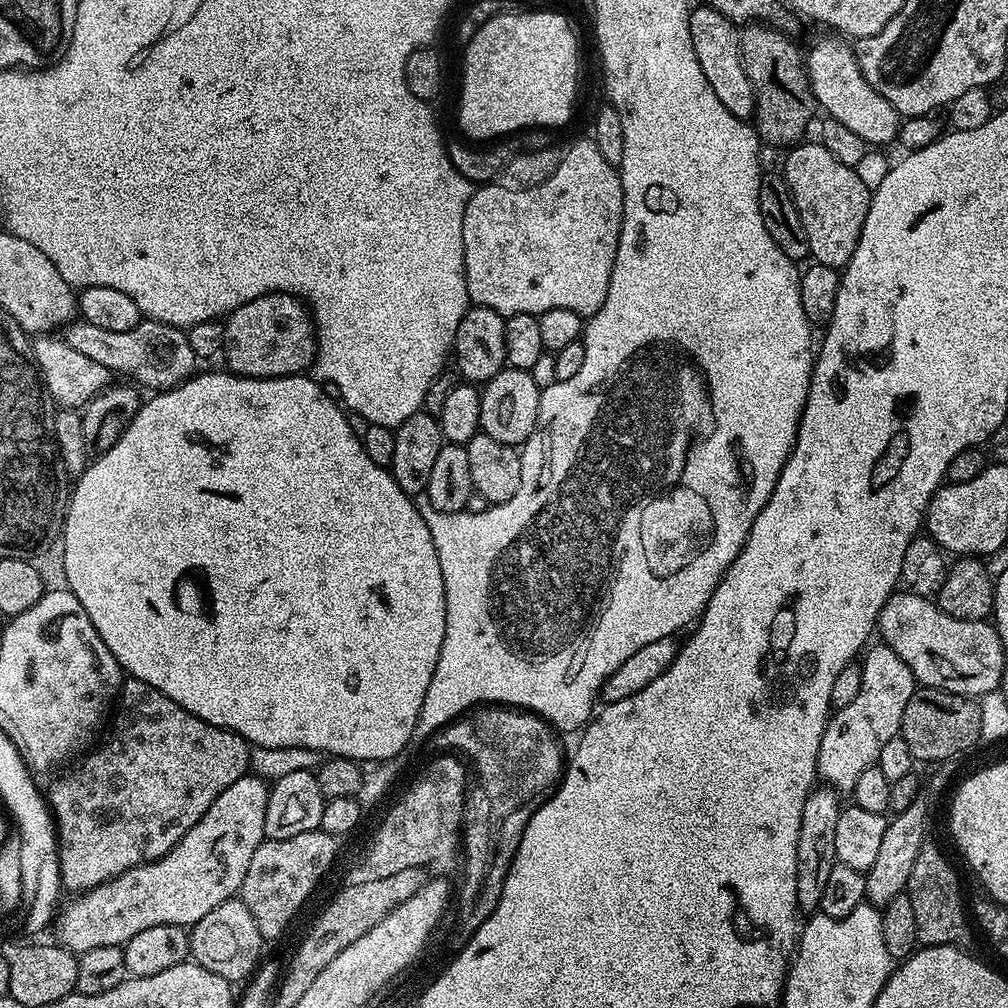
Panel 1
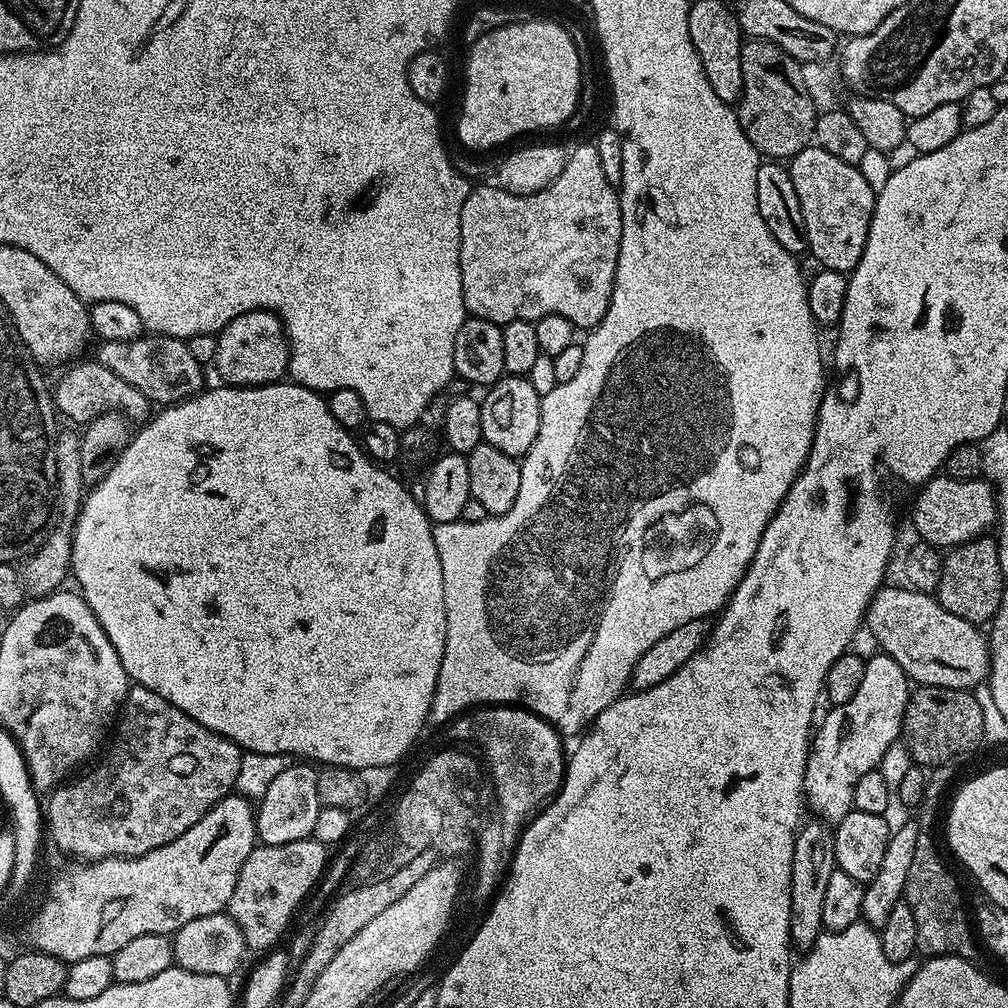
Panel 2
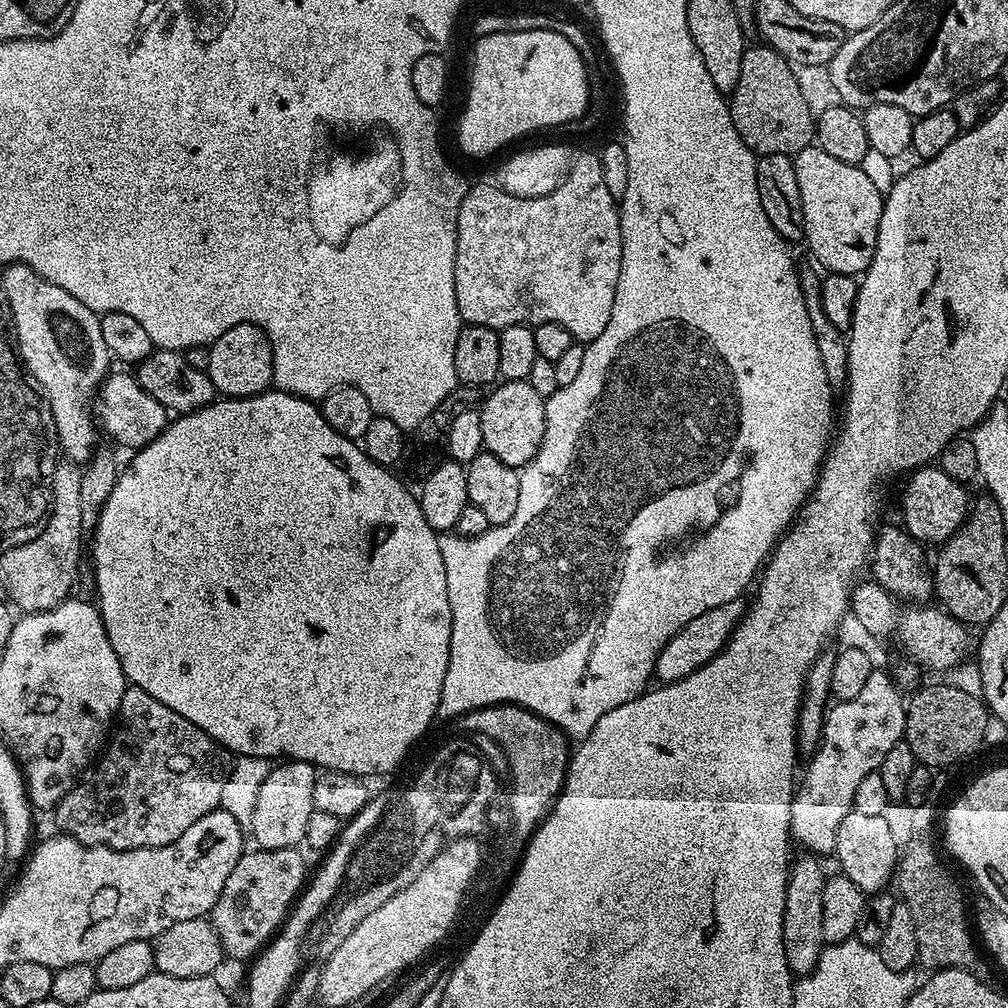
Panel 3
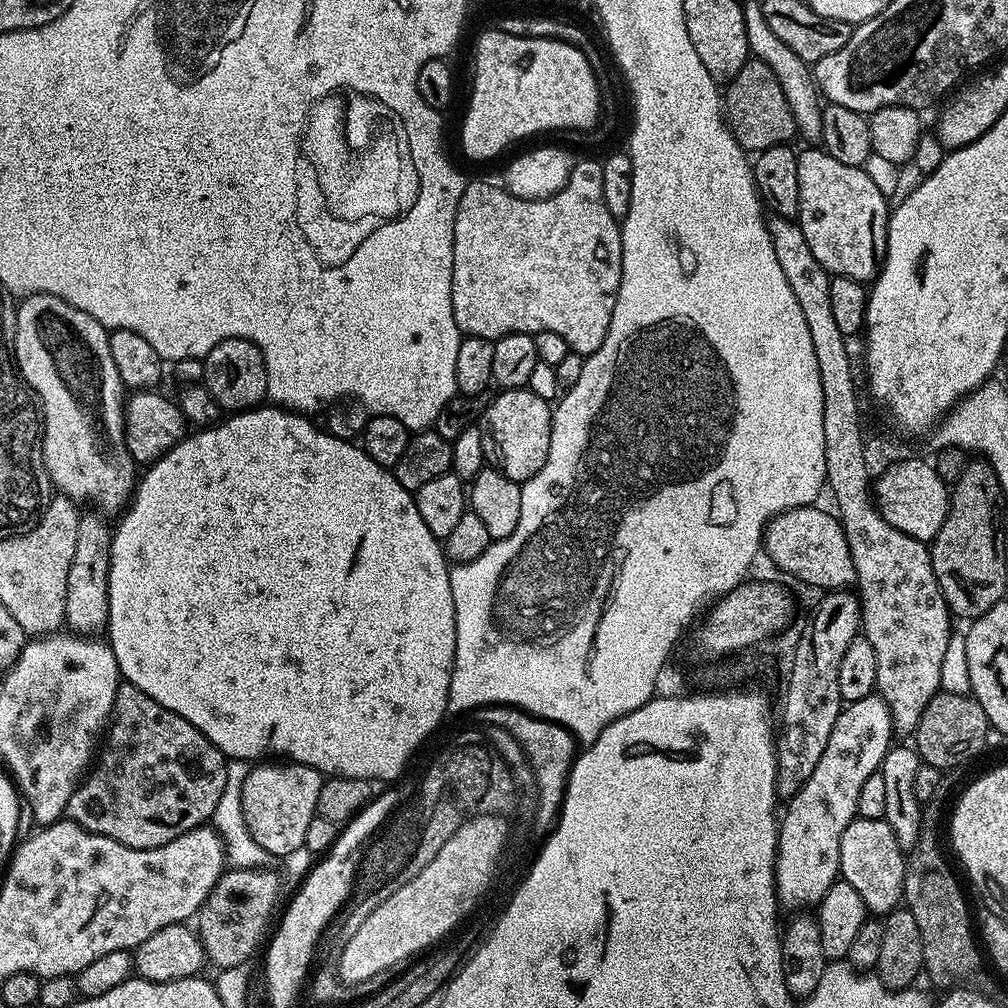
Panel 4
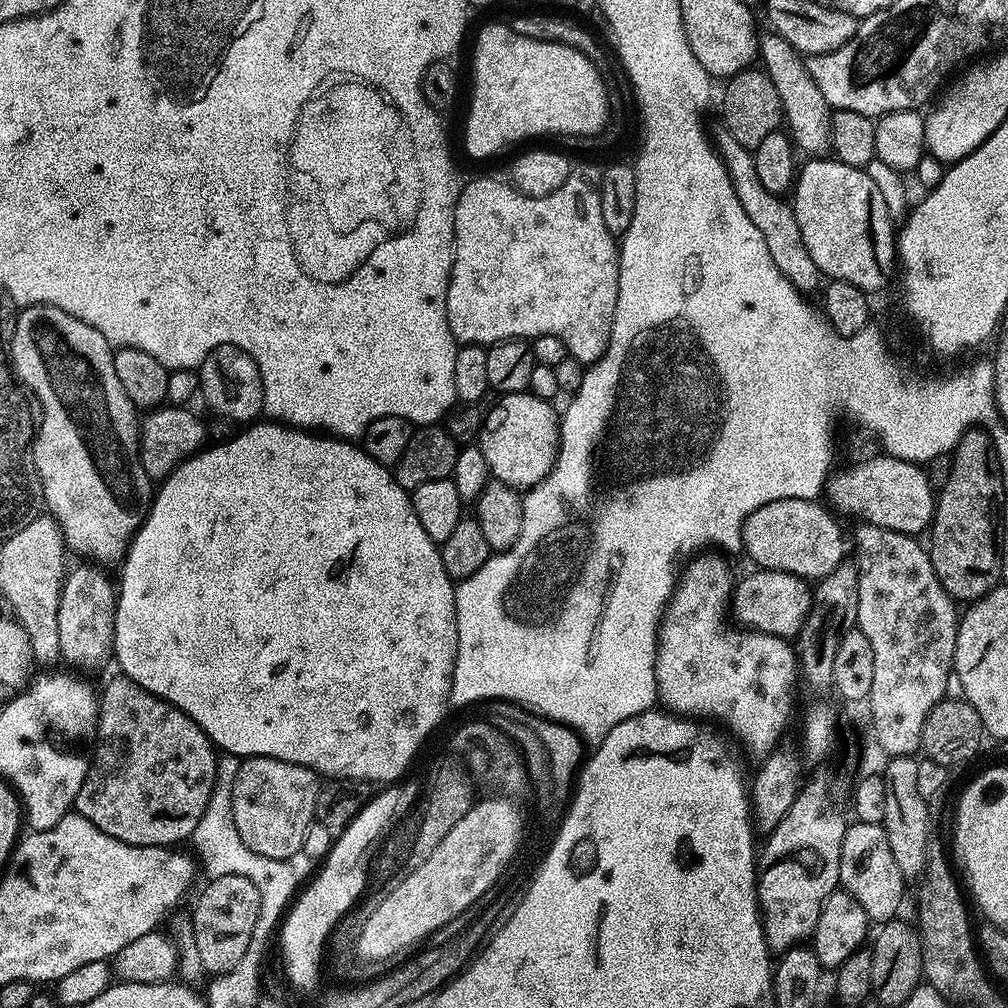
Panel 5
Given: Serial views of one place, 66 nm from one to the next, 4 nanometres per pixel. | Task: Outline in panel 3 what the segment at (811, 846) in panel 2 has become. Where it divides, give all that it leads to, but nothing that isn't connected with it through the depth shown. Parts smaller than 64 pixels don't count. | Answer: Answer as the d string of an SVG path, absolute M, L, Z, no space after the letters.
M804 854L793 861L789 869L786 906L783 907L782 944L787 965L795 977L808 976L817 966L821 951L826 947L823 933L822 890L825 888L824 872L817 857Z

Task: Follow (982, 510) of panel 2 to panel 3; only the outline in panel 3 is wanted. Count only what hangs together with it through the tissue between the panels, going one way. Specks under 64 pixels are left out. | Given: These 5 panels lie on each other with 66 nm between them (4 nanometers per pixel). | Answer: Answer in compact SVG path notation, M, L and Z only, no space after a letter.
M939 466L917 468L905 480L908 481L905 482L904 493L900 496L900 508L904 511L904 531L919 540L921 545L943 544L964 523L970 507L969 489L950 478L950 474L946 474Z

